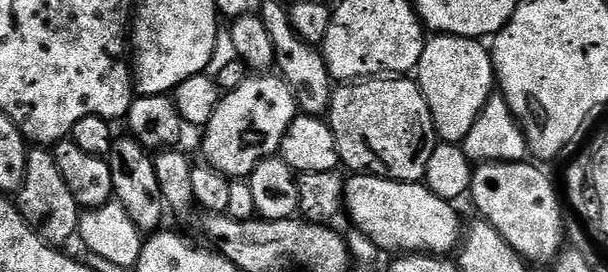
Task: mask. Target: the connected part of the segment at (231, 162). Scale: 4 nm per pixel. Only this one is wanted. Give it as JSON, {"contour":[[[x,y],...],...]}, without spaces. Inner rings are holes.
{"contour":[[[249,75],[235,91],[225,93],[221,101],[215,107],[215,115],[203,126],[205,138],[201,141],[201,153],[204,164],[209,165],[215,171],[219,171],[224,177],[230,179],[245,179],[255,171],[255,167],[261,161],[274,156],[281,148],[281,140],[287,131],[289,124],[299,115],[297,100],[291,95],[287,83],[279,75]]]}

